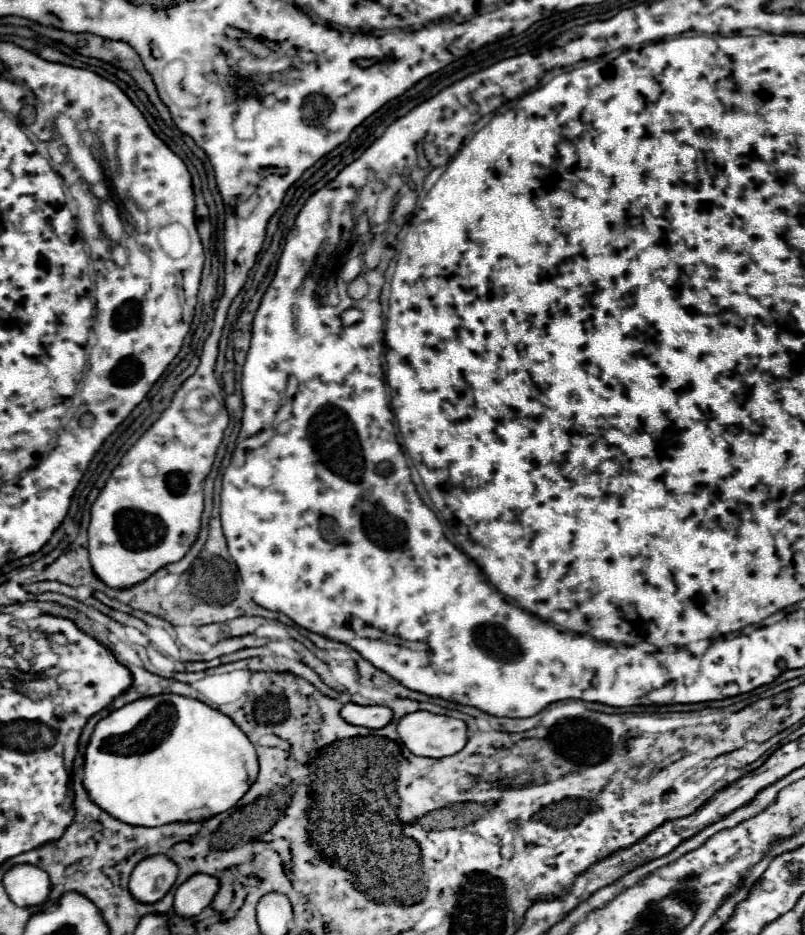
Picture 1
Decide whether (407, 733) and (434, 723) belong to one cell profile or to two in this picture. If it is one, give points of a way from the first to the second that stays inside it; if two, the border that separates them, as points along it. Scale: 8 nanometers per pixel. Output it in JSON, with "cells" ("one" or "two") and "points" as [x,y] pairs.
{"cells":"one","points":[[421,733]]}

